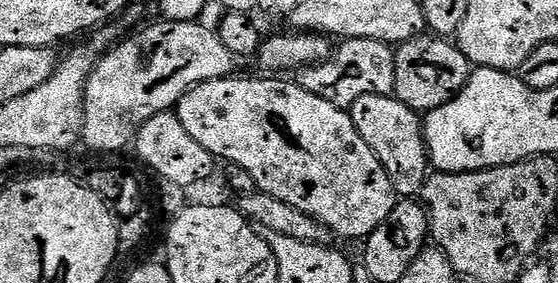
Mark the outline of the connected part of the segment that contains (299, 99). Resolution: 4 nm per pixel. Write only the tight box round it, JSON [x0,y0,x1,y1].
[176,75,396,239]

